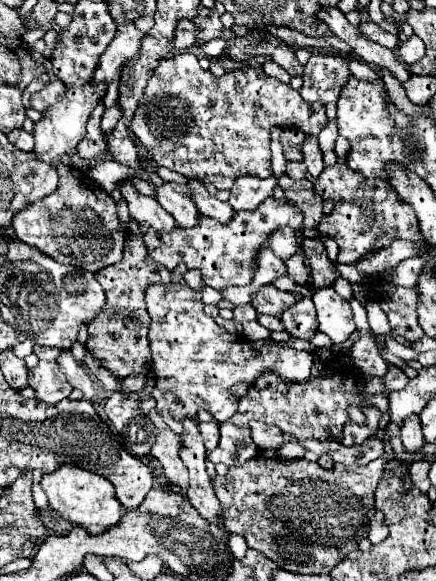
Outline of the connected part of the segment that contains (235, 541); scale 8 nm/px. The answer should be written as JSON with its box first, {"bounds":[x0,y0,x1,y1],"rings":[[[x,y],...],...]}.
{"bounds":[228,534,248,559],"rings":[[[231,534],[228,546],[234,559],[242,559],[248,550],[246,540],[240,534]]]}

